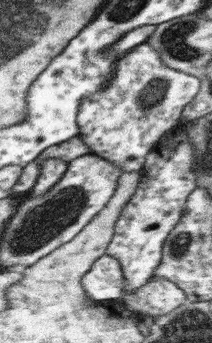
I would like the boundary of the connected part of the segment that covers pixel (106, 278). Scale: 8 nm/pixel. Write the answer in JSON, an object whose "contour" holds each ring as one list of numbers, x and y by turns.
{"contour":[[102,255,82,277,84,293,94,301,120,301,126,291,126,277,118,259]]}

